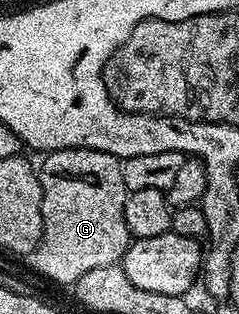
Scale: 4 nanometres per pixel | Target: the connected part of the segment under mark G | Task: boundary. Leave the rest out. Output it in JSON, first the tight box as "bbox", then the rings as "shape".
{"bbox":[31,149,129,286],"shape":[[[55,149],[44,154],[45,162],[39,165],[41,178],[41,210],[43,231],[31,260],[49,281],[57,285],[72,286],[87,271],[95,267],[116,265],[129,249],[129,228],[125,222],[127,190],[121,174],[121,161],[110,153],[94,149]]]}

